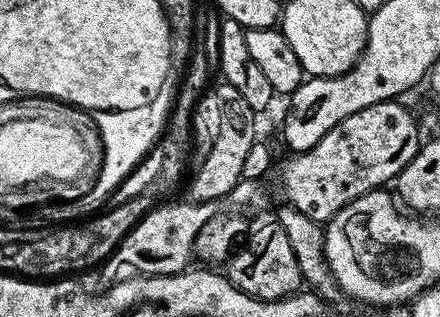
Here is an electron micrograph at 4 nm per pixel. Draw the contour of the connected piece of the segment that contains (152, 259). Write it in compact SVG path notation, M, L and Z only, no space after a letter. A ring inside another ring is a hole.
M191 200L176 201L173 205L157 204L151 208L143 218L126 235L126 239L121 241L115 248L114 261L120 265L129 265L131 272L136 275L149 277L150 275L170 275L171 273L182 273L189 268L194 261L194 250L196 240L202 231L202 227L206 227L206 223L217 216L218 209L211 201L201 201L193 203Z

